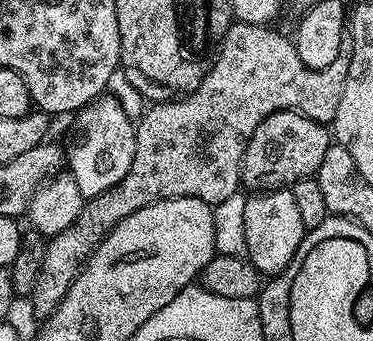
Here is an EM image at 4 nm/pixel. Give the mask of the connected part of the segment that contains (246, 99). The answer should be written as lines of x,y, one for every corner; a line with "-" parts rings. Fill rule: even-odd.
236,21
226,31
219,50
212,62
212,68
202,79
202,83
192,93
153,104
145,108
135,122
136,146
134,147
134,163
130,163
130,171
122,183
114,183
110,191
102,191
102,195
85,200
82,211
66,231
51,238
40,257
40,270
36,273
36,282
32,285
32,309
46,319
66,299
66,291
74,283
76,276
84,269
84,264
100,246
104,236
122,223
126,215
134,215
142,207
155,201
165,201
171,197
197,197
215,207
222,199
230,199
241,188
240,168
246,147
262,119
271,113
295,111
304,113
310,119
321,123
331,123
338,111
338,99
342,99
342,87
346,87
346,75
350,71
352,58
352,38
346,35
342,39
342,47
338,51
338,59
330,63
330,67
311,69
298,59
298,51
291,40
288,41
268,25
248,25
244,21

